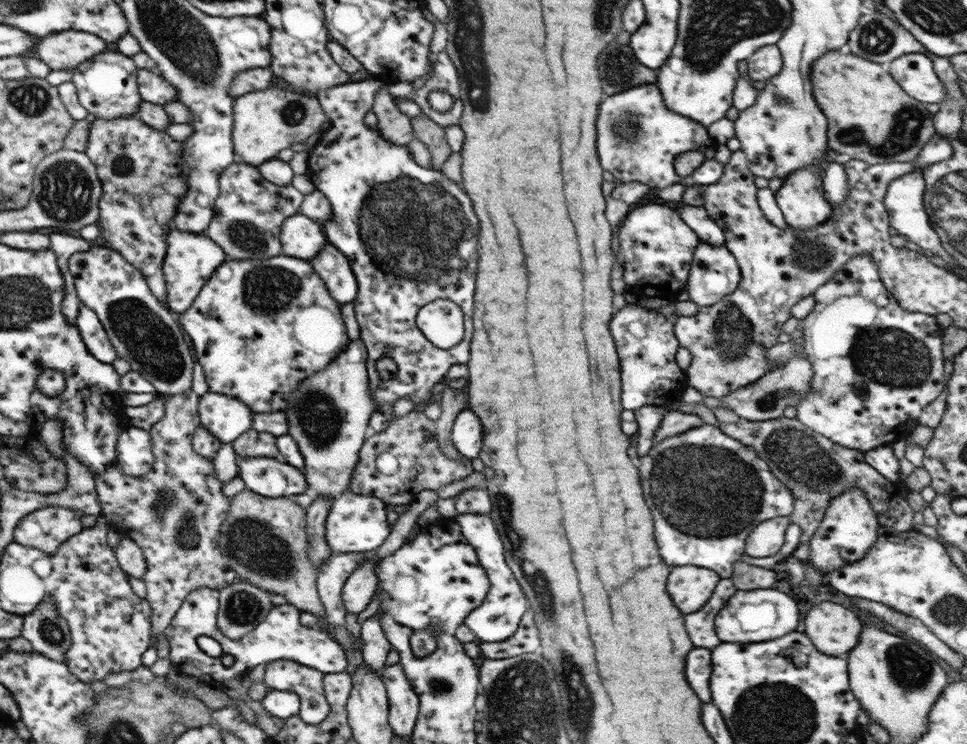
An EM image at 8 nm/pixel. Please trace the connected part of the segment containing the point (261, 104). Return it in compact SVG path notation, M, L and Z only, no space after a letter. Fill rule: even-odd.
M272 83L264 90L255 90L237 96L234 99L234 149L238 161L259 168L264 162L276 158L284 149L290 149L294 143L304 143L305 140L328 122L319 100L314 95L296 93L280 88L280 84Z

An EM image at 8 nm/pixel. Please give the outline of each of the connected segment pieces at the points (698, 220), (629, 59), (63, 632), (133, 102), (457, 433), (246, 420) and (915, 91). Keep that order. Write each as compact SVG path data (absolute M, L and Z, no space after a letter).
M683 202L678 203L675 208L683 221L698 235L701 242L725 245L724 231L709 217L708 211L702 206L692 206Z
M612 40L604 52L598 56L598 72L602 90L606 94L616 94L630 90L634 86L654 83L657 71L640 64L632 54L632 48Z
M46 597L36 610L23 616L21 635L31 642L36 653L63 663L64 653L72 646L67 622L50 597Z
M105 50L73 69L74 74L71 81L75 84L79 103L96 118L104 120L112 120L121 116L139 118L139 106L143 100L137 85L138 71L139 68L132 57L120 52Z
M462 410L456 416L451 431L451 440L457 451L466 458L477 458L484 439L481 420L472 410Z
M208 392L199 398L199 418L202 425L222 444L237 441L252 430L254 412L239 399Z
M912 53L900 56L886 64L886 70L892 74L892 78L912 96L923 103L939 104L945 99L945 88L937 71L933 68L933 62L925 54Z

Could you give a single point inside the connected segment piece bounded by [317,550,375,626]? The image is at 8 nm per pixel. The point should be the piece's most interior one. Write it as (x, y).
(332, 574)

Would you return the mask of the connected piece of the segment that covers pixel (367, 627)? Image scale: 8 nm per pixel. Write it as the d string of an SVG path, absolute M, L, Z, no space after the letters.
M377 611L361 624L360 638L364 643L363 660L375 672L379 673L388 658L392 646L385 636L379 618L381 612Z

